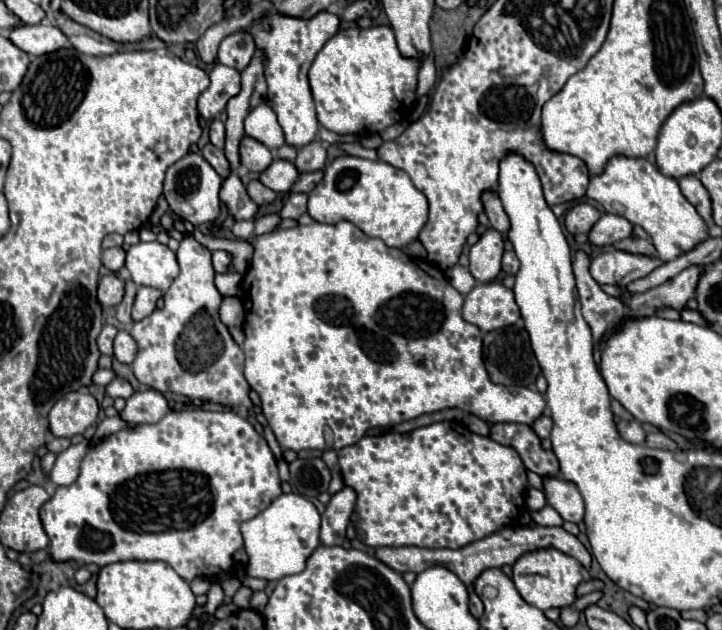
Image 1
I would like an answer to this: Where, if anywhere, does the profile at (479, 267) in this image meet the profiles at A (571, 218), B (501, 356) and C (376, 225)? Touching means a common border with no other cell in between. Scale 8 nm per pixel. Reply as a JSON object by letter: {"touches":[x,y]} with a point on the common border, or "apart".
{"A":"apart","B":"apart","C":"apart"}

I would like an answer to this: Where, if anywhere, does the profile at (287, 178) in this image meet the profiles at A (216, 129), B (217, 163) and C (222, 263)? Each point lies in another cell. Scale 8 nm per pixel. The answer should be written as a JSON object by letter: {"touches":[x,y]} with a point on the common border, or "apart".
{"A":"apart","B":"apart","C":"apart"}

